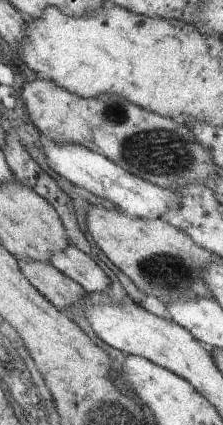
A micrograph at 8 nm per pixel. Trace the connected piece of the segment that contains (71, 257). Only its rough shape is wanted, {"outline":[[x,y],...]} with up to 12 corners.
{"outline":[[73,244],[49,262],[88,294],[108,296],[110,282],[92,256]]}

